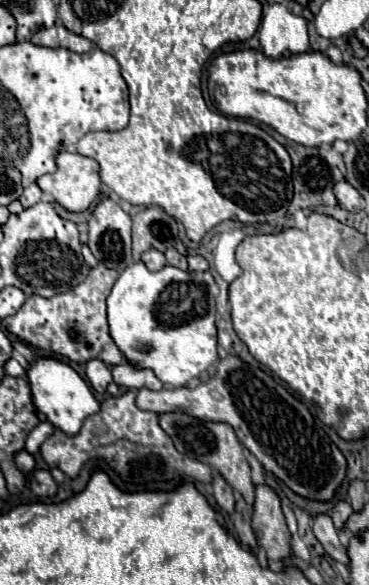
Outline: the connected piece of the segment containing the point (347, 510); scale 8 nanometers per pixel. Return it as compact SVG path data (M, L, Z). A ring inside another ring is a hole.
M339 500L339 502L333 506L333 510L331 510L331 518L333 518L335 526L337 526L337 528L343 528L343 522L349 518L351 512L353 512L353 508L349 506L349 502L347 502L347 500Z

